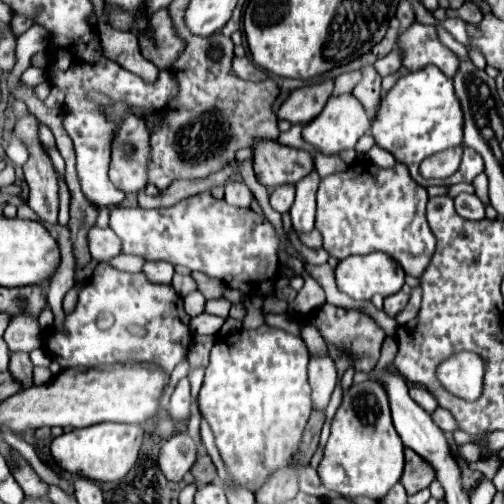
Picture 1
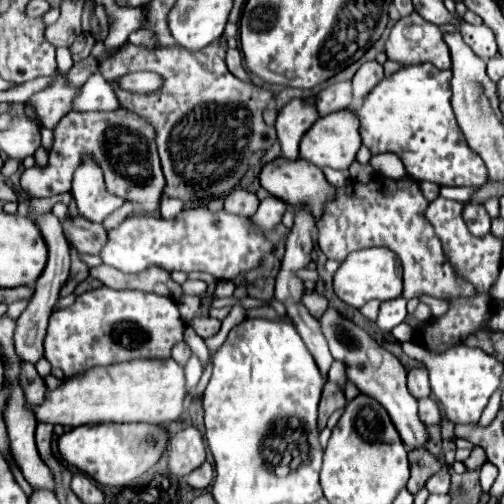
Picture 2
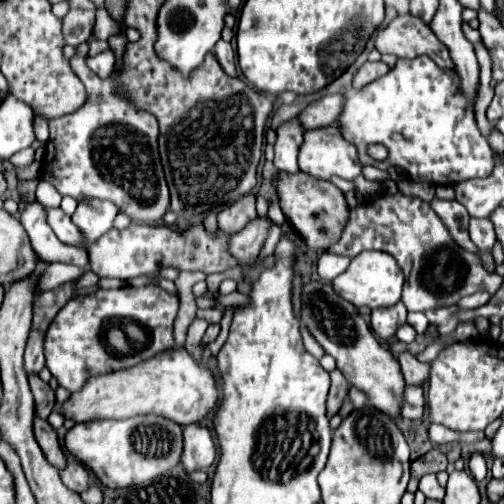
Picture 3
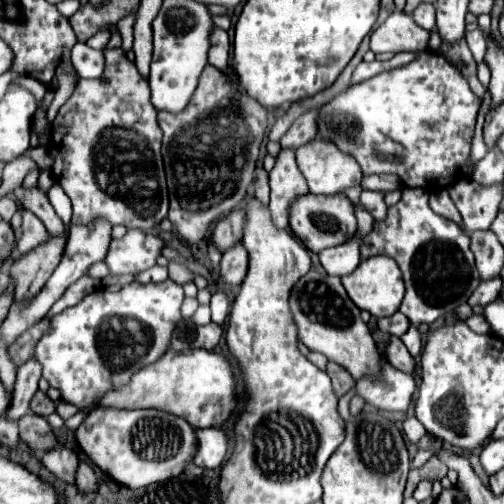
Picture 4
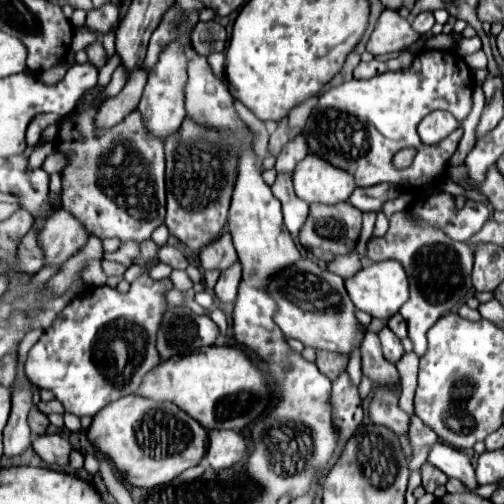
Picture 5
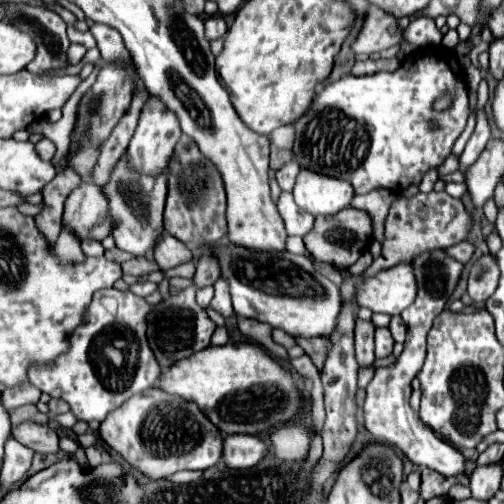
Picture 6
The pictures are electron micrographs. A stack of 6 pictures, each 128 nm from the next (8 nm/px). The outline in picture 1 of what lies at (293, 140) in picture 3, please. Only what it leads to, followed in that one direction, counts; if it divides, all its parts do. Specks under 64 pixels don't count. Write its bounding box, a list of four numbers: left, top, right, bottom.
[278,80,332,126]

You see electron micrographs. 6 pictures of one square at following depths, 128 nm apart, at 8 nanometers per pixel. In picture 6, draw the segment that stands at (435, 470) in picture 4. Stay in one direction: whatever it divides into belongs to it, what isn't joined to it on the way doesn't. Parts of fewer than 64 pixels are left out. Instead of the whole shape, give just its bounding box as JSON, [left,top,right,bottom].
[420,468,468,500]

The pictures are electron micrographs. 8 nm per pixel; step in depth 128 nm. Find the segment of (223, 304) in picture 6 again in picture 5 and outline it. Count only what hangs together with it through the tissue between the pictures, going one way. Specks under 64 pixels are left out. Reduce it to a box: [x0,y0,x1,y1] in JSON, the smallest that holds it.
[214,262,242,304]

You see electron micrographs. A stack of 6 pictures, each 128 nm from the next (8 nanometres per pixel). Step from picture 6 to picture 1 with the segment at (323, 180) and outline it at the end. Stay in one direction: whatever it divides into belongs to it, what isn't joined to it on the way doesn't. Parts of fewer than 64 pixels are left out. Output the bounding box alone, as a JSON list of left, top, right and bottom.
[302,94,370,156]

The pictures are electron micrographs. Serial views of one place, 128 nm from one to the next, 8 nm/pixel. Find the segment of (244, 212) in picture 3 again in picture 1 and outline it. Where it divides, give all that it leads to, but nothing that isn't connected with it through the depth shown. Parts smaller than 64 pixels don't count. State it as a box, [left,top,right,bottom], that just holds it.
[224,180,254,208]

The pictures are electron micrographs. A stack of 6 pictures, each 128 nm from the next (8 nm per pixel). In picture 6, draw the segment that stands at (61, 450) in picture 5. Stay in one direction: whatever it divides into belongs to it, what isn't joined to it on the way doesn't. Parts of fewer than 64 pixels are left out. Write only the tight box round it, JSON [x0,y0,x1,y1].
[12,422,58,454]

